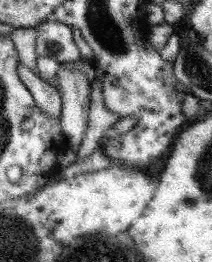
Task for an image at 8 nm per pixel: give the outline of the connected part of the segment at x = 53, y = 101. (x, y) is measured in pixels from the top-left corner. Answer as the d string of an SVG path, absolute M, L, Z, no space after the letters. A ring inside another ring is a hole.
M20 63L17 71L20 81L24 83L33 95L36 106L48 115L48 119L59 119L63 102L59 90L42 81L24 64Z

